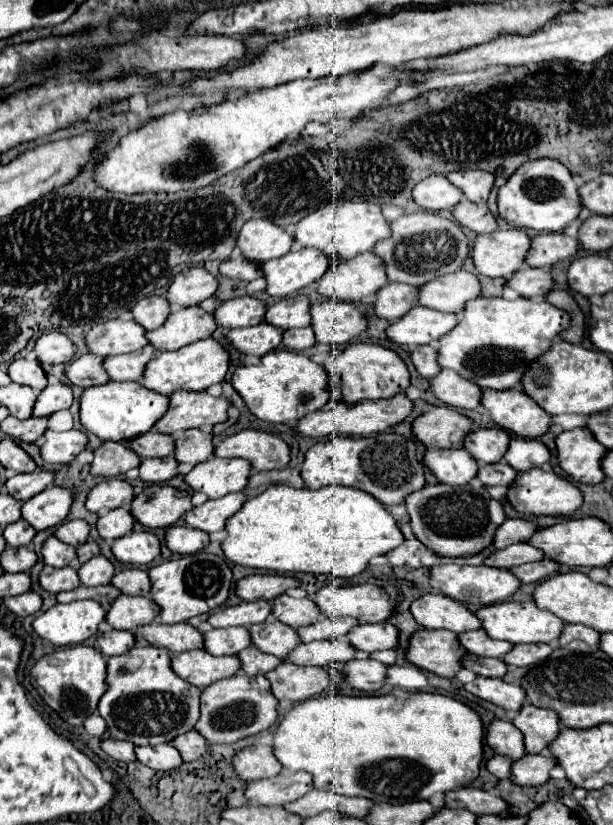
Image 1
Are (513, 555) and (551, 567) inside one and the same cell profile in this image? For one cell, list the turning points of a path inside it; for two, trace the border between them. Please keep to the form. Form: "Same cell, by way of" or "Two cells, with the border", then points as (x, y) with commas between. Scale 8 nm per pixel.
Two cells, with the border (510, 569), (514, 566), (519, 566), (525, 563), (541, 560), (545, 557)

